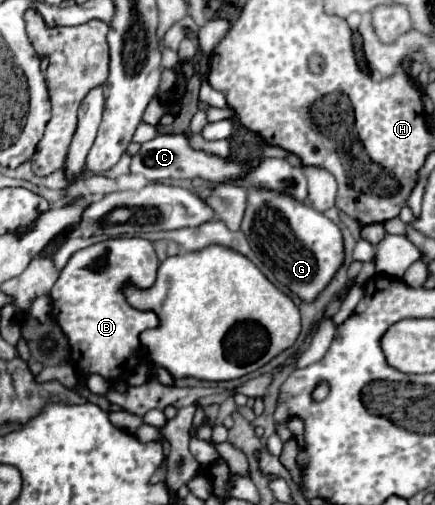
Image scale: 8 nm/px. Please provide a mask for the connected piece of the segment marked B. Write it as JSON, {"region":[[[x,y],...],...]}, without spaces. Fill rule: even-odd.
{"region":[[[119,237],[77,251],[61,269],[51,293],[53,311],[73,347],[73,367],[79,365],[83,355],[83,375],[99,373],[107,381],[119,379],[125,361],[141,349],[139,333],[159,325],[155,313],[141,313],[121,297],[121,281],[133,281],[141,285],[141,289],[153,285],[157,261],[151,241],[141,237]]]}

